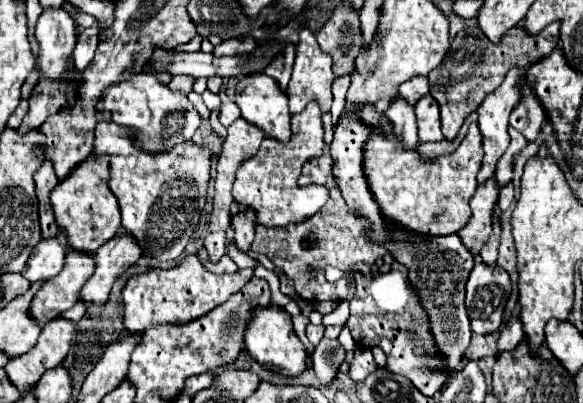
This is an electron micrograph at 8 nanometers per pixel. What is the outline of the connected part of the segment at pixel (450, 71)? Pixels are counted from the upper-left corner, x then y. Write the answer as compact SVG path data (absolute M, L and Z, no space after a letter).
M552 22L538 34L538 38L530 38L530 34L522 34L520 26L514 26L514 30L506 32L506 38L498 46L494 46L488 38L478 38L478 36L462 36L458 34L446 58L442 60L442 66L436 66L428 74L430 82L430 96L438 102L440 106L440 116L442 116L442 134L446 140L454 140L456 134L460 132L464 120L468 114L476 112L476 108L482 104L482 100L494 92L502 80L506 78L508 70L518 66L518 68L528 68L530 64L540 62L542 58L550 56L554 48L558 46L558 22Z

